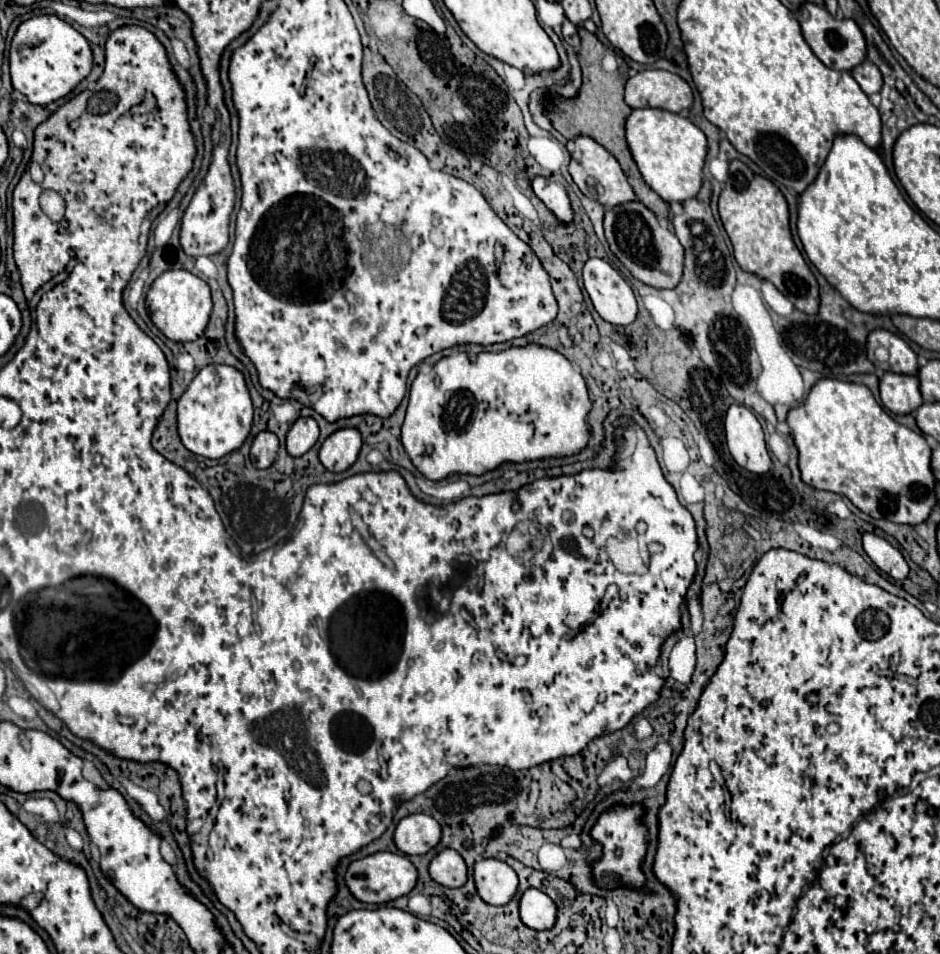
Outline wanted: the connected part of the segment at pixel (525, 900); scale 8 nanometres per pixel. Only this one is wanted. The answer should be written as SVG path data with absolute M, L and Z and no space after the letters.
M527 889L519 901L519 917L531 929L551 929L557 919L553 901L539 889Z

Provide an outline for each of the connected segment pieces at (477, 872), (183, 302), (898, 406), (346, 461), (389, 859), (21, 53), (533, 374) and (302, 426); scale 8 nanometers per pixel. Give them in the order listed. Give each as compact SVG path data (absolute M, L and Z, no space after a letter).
M481 859L473 867L479 897L489 905L507 905L517 891L517 875L499 859Z
M165 271L159 275L147 293L147 309L155 327L171 341L195 341L203 335L211 315L209 285L189 271Z
M893 371L883 373L879 383L879 395L883 405L897 415L913 413L923 403L915 375L903 375Z
M339 429L329 435L319 451L323 467L331 473L343 473L349 469L361 451L361 435L357 429Z
M379 851L363 859L357 859L345 871L345 885L351 891L351 895L363 903L373 903L373 905L389 903L395 901L397 897L407 895L415 887L415 881L417 881L415 865L405 855L389 851Z
M39 15L23 21L9 49L11 83L33 105L47 105L65 97L79 81L83 81L93 65L87 39L57 15Z
M527 345L527 347L511 347L503 353L479 353L477 361L471 363L465 353L455 353L449 357L443 357L435 363L435 367L429 373L419 373L411 385L409 391L409 407L405 415L405 423L401 427L401 442L413 465L419 469L421 475L425 475L431 481L441 481L449 475L485 475L505 463L525 463L525 461L541 461L541 459L555 459L555 457L569 457L577 455L587 447L587 441L591 439L591 425L587 421L591 413L591 399L587 395L587 385L581 377L581 373L557 351L541 347L541 345Z
M299 417L287 433L287 453L291 457L305 455L317 441L319 427L311 417Z

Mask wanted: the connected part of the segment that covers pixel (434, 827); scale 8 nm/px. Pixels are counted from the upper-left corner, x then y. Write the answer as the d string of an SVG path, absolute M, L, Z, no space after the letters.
M415 813L403 817L393 833L393 841L405 855L419 855L433 849L441 839L441 827L433 817Z

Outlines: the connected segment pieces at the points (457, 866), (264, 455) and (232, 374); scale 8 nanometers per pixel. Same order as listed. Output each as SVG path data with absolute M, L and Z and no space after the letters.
M441 849L429 865L429 875L443 887L461 887L467 881L467 867L457 851Z
M261 431L251 445L251 463L253 463L253 467L267 469L275 461L277 451L279 451L277 437L269 431Z
M229 365L203 367L177 401L177 433L181 443L195 455L221 459L239 449L251 431L253 405L245 377Z

